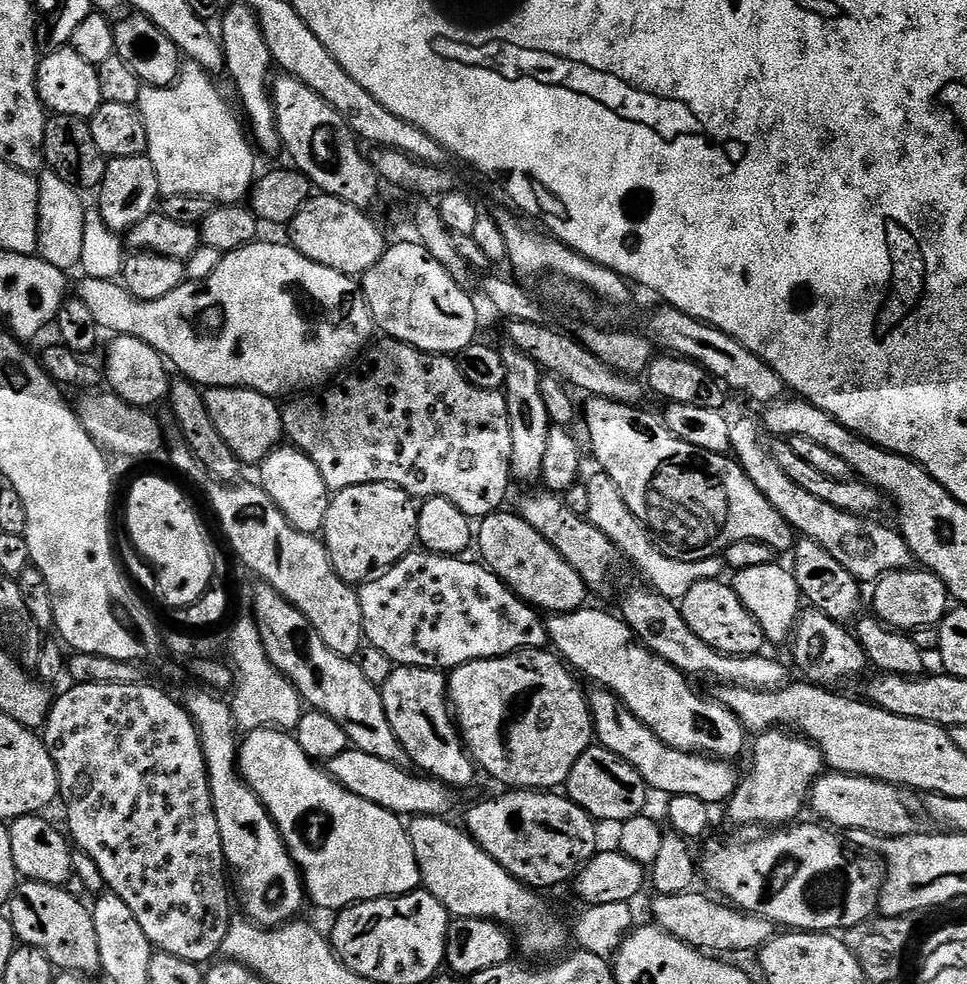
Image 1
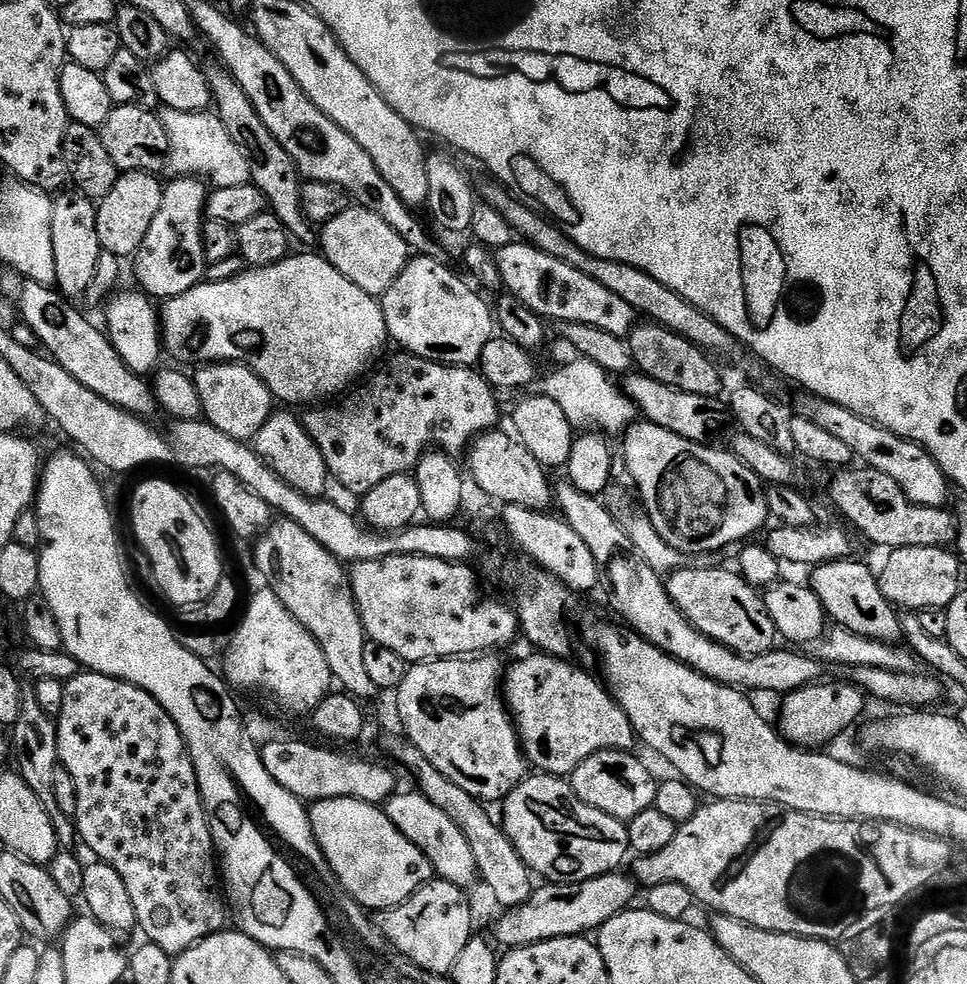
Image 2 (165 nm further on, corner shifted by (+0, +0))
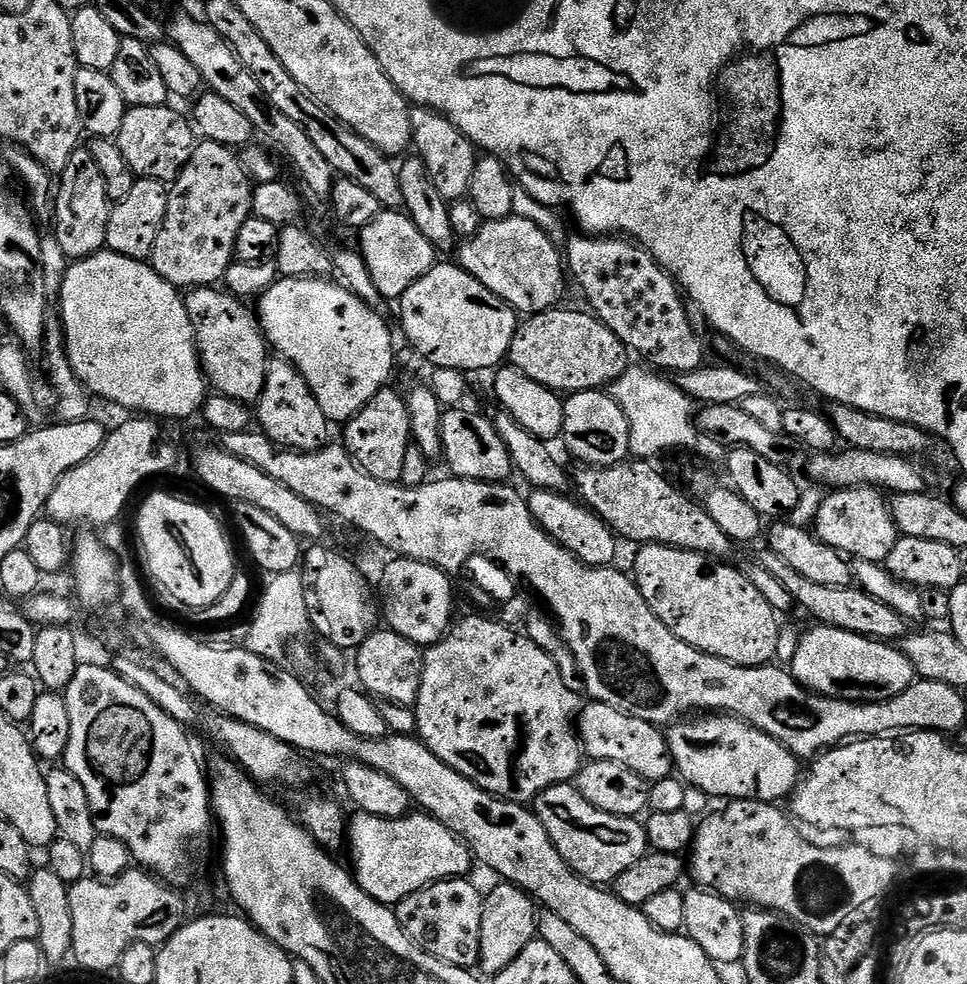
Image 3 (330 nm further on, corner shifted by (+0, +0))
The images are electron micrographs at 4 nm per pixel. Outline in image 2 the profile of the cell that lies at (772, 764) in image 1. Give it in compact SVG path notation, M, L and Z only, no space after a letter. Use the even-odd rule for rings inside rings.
M817 682L787 693L780 704L778 731L789 744L805 750L820 750L836 740L864 712L865 693L855 684L828 684Z

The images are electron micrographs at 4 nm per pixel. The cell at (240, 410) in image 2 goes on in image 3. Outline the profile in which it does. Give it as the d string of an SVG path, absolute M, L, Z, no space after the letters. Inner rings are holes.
M220 286L193 288L184 296L184 305L194 326L196 351L200 353L204 379L219 395L255 406L260 403L260 395L266 386L270 345L260 331L259 315L244 304L247 303L241 297Z

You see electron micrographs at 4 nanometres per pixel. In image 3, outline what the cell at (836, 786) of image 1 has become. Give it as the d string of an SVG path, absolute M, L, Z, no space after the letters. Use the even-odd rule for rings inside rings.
M700 714L695 718L685 718L671 725L666 735L672 763L679 779L683 780L685 785L693 789L696 787L708 796L728 796L724 798L729 801L761 800L767 804L776 804L787 801L802 779L801 761L785 744L779 744L773 736L767 736L765 732L738 719L737 716Z

